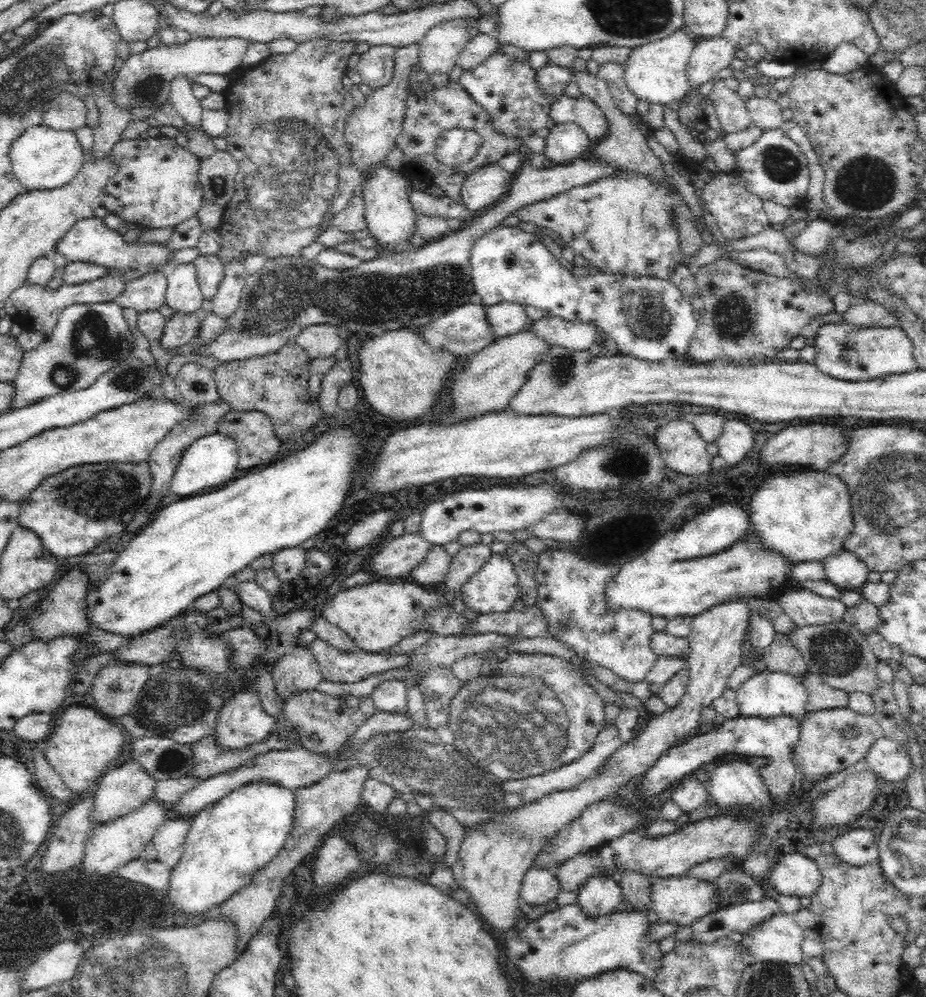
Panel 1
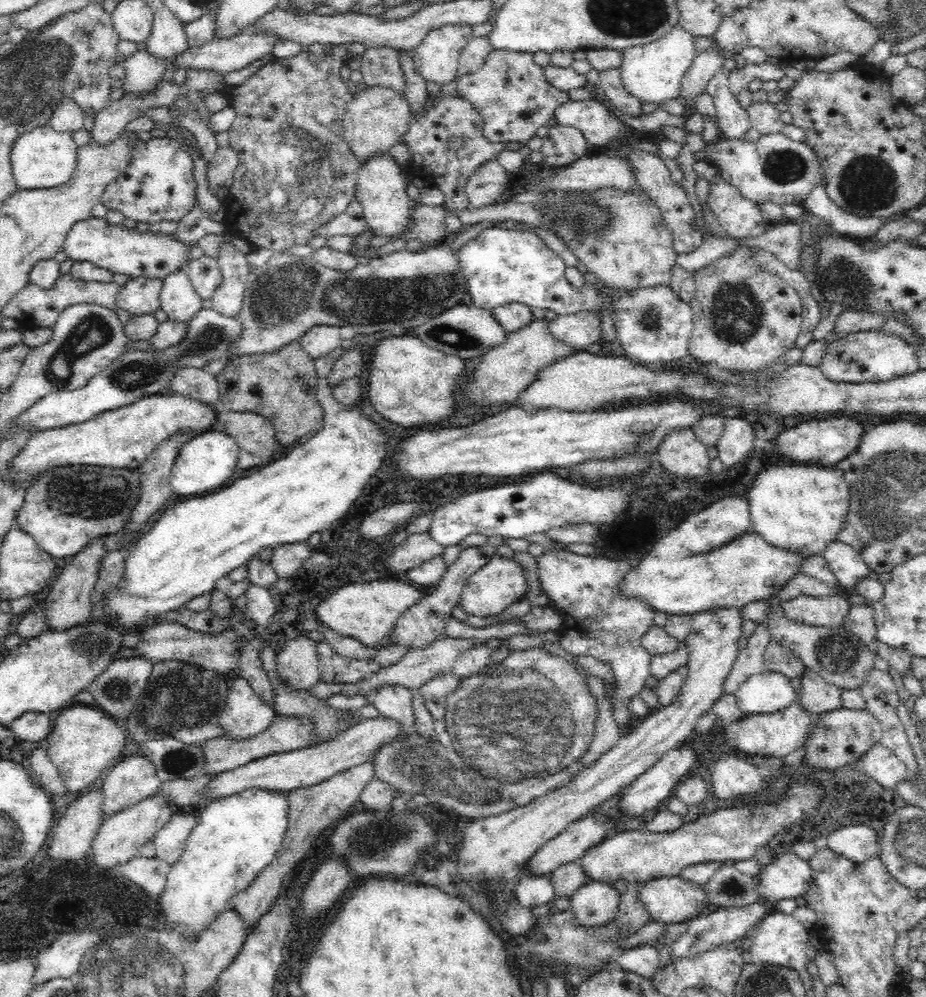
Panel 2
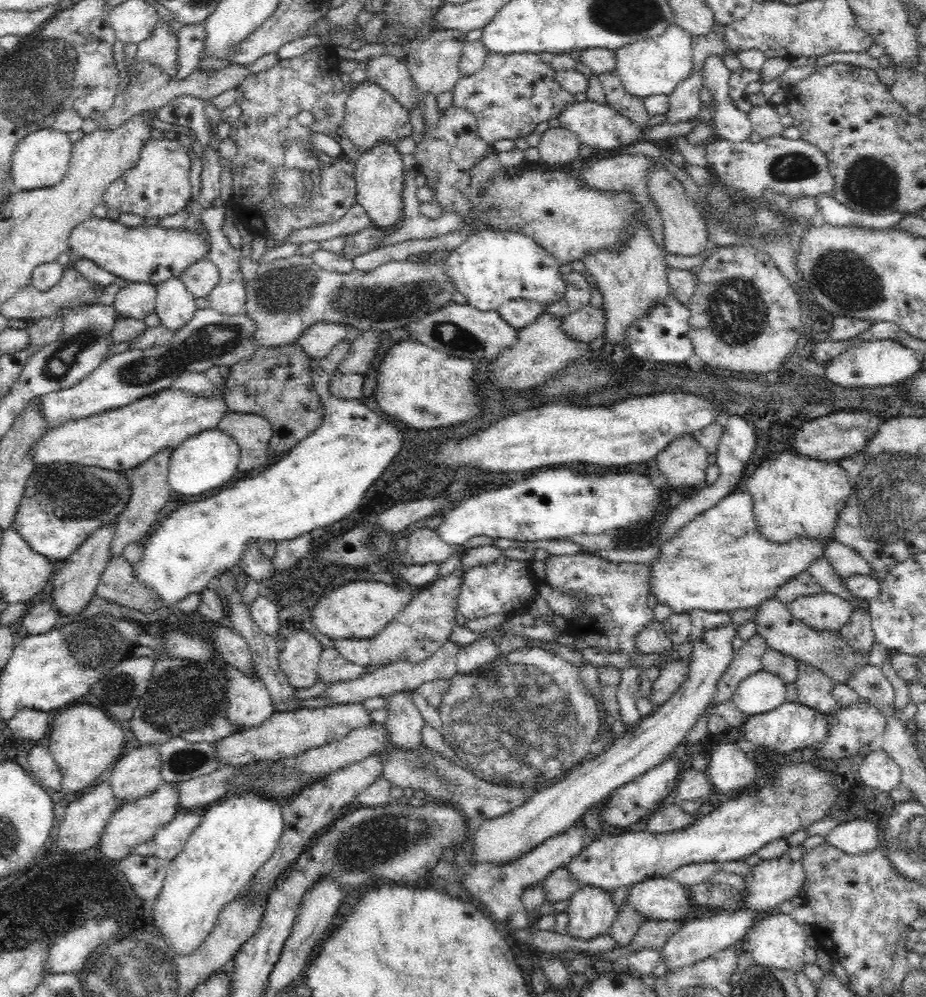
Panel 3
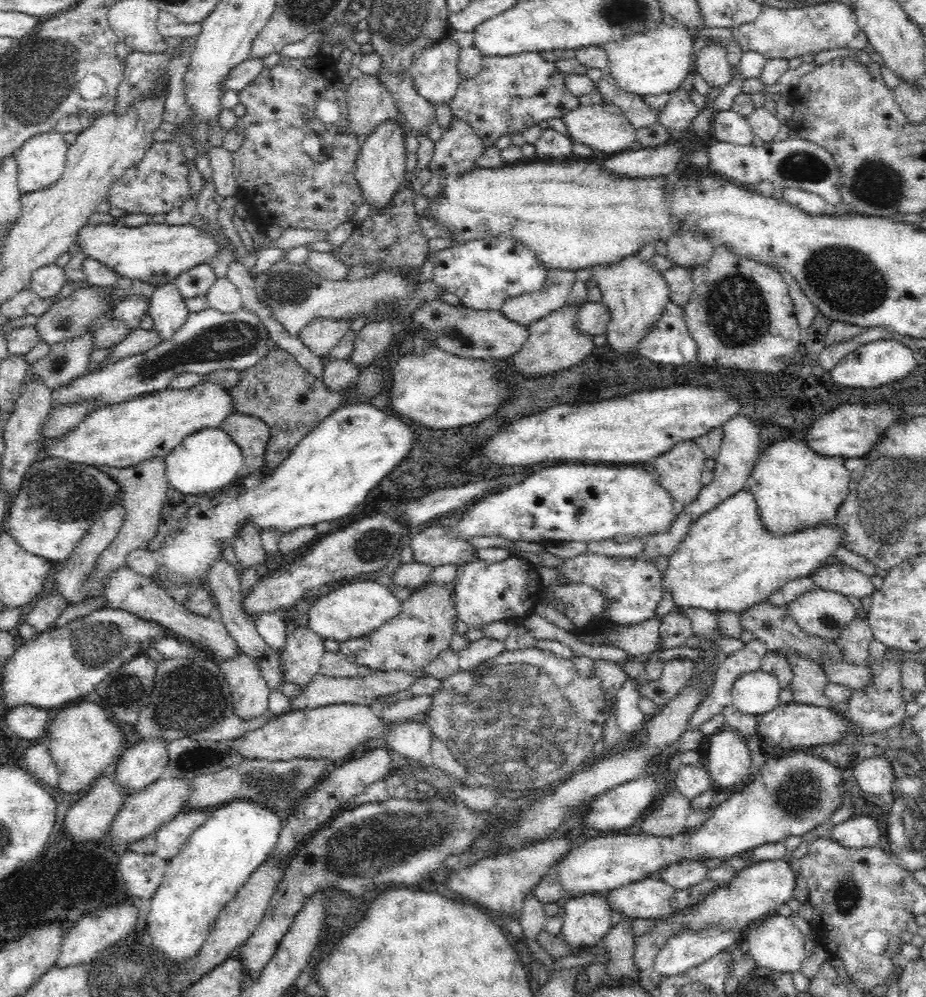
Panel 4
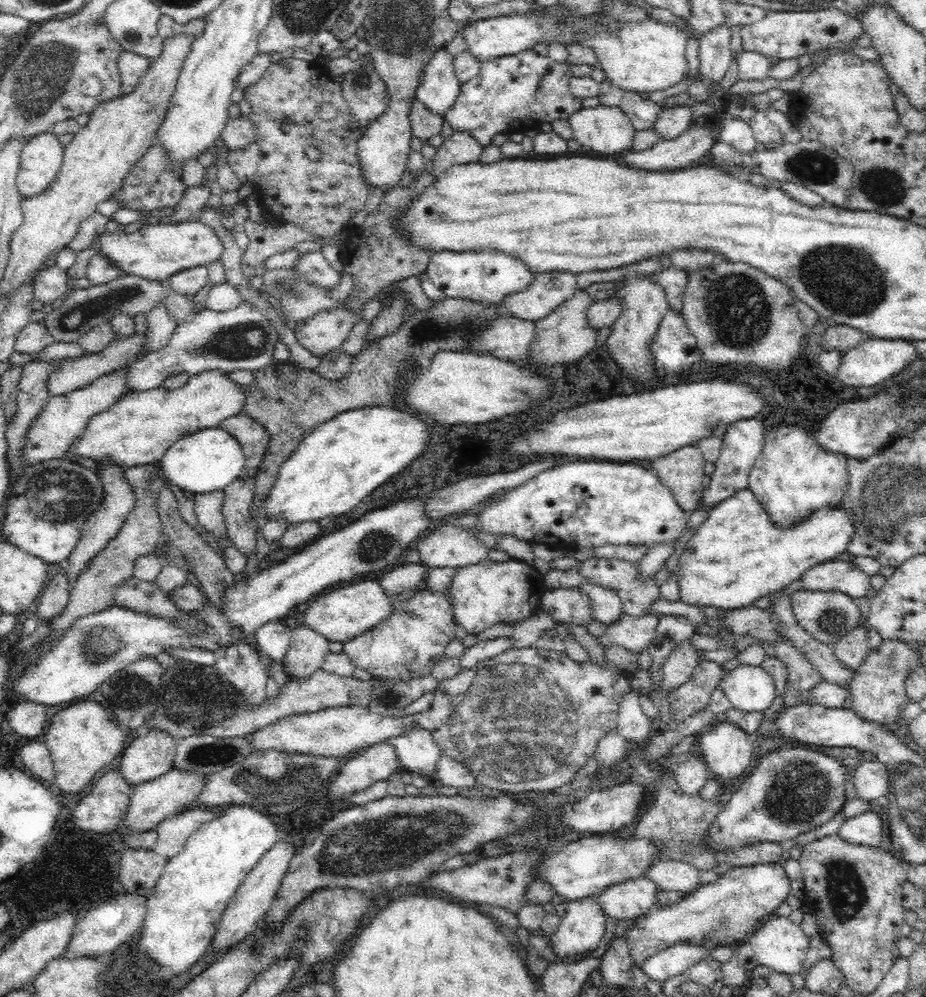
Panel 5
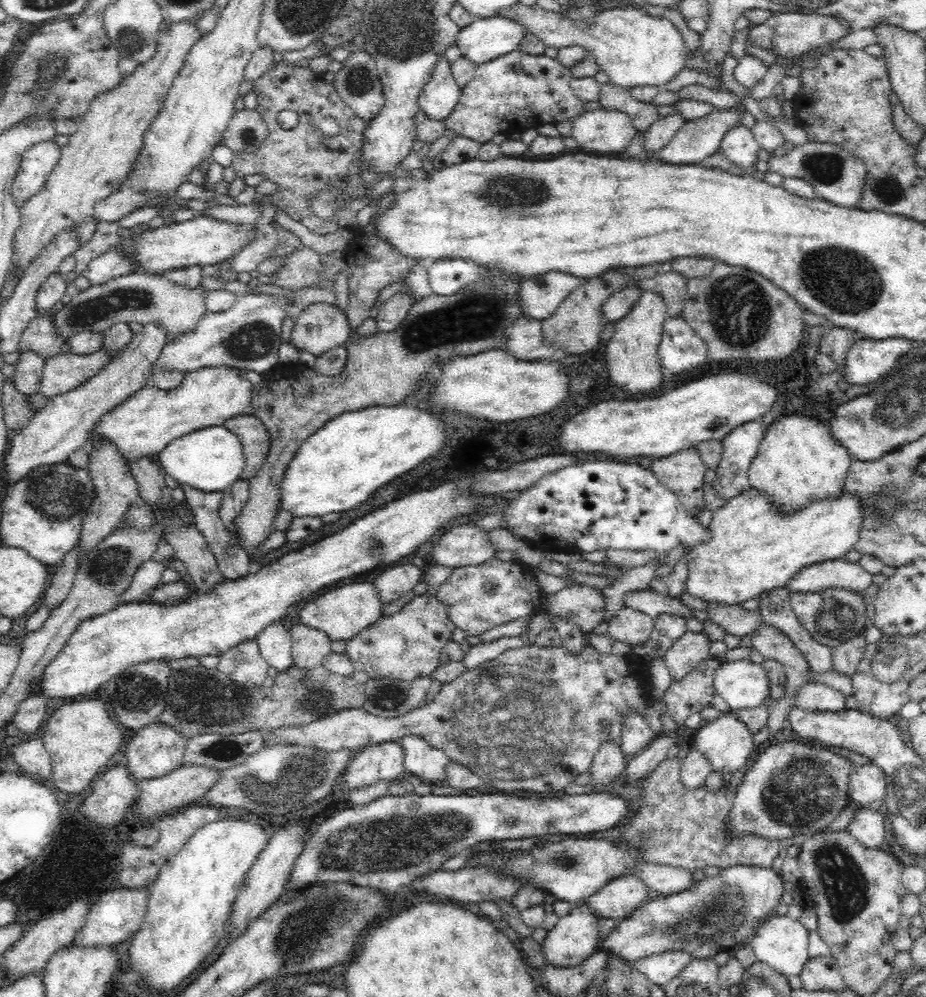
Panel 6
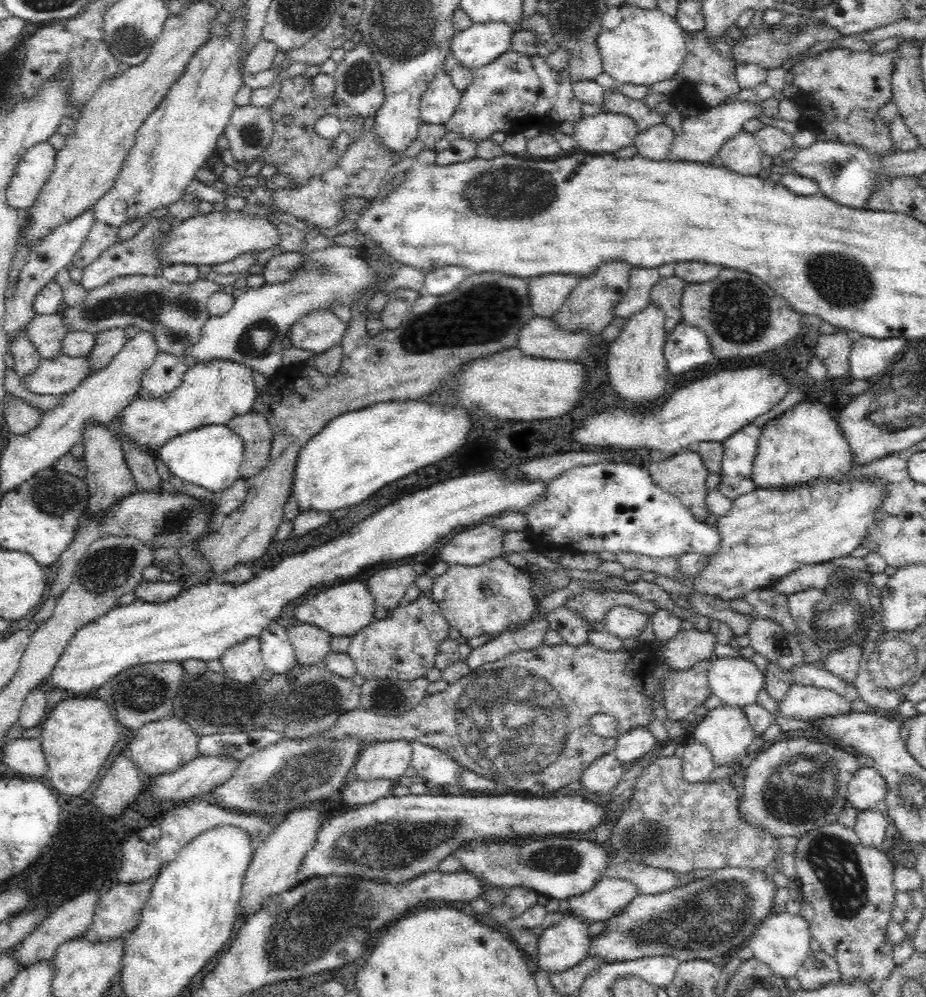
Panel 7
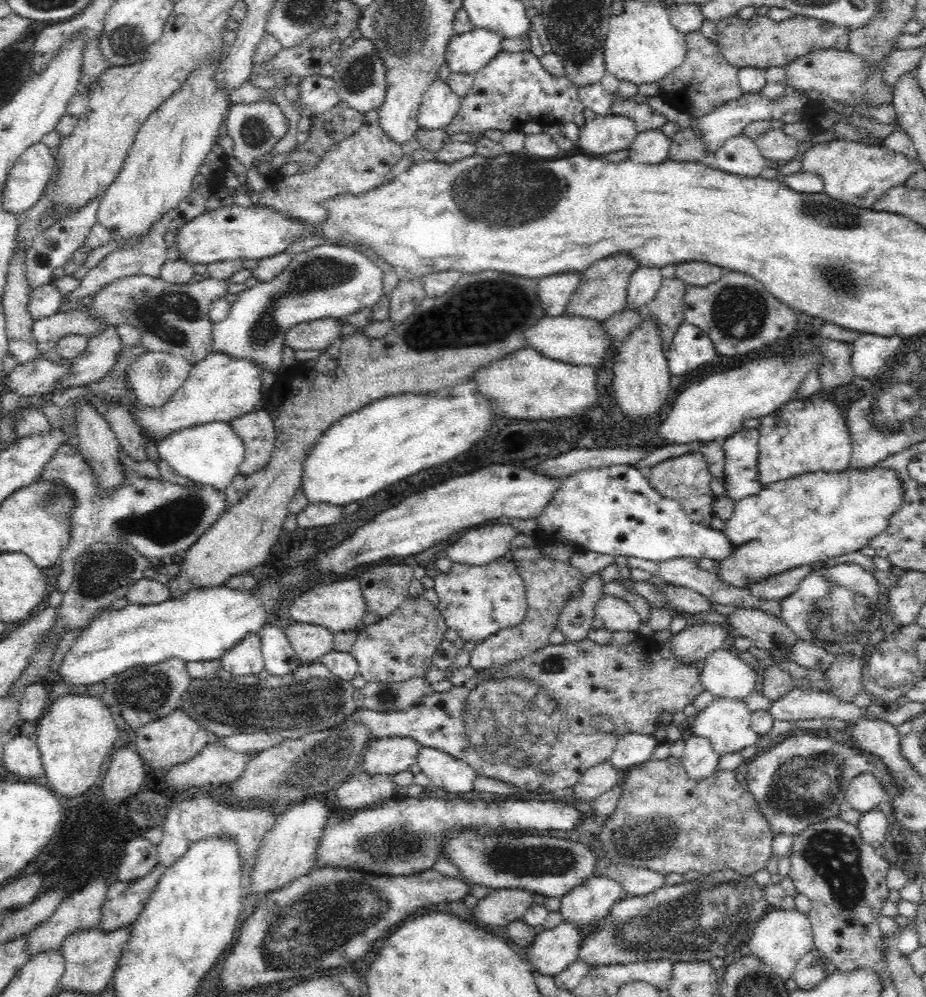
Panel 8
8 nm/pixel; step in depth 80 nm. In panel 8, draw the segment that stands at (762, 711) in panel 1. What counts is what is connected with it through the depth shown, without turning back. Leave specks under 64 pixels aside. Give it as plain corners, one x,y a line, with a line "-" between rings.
722,647
704,658
698,679
704,690
722,698
746,698
756,684
752,667

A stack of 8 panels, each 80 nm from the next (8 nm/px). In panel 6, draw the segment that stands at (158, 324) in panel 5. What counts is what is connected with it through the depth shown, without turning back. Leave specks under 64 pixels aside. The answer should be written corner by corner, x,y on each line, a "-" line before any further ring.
146,325
141,332
133,335
122,352
114,355
104,368
100,368
84,384
64,394
49,397
19,433
10,434
10,447
5,459
7,487
14,486
14,483
20,482
40,466
67,463
70,455
87,446
94,426
106,413
143,386
148,386
146,374
150,374
164,347
164,331
156,325

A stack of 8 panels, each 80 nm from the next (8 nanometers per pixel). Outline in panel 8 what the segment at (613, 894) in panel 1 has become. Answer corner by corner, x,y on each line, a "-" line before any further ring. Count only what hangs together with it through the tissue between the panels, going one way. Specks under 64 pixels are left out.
562,922
535,937
526,952
533,972
553,977
579,958
583,933
574,923

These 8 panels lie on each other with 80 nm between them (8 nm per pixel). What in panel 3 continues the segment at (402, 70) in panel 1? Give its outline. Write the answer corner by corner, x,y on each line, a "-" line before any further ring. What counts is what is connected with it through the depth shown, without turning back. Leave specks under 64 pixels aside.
369,80
351,88
345,108
346,112
343,118
345,139
352,141
361,152
372,149
381,141
394,142
398,138
412,134
411,118
405,108
393,98
389,91

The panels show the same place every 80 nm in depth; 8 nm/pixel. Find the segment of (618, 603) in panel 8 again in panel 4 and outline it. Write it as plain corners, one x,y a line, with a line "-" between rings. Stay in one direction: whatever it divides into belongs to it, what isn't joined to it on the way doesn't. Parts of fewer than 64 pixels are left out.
655,613
654,617
638,622
638,624
626,624
619,630
612,630
606,637
596,638
594,634
580,633
577,639
600,646
610,646
626,651
629,655
645,655
658,648
660,644
659,624
662,616

